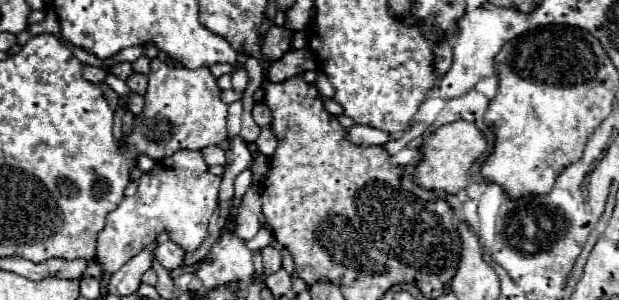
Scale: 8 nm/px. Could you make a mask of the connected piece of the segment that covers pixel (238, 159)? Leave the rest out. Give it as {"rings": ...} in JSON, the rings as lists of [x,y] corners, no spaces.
{"rings":[[[242,137],[230,139],[230,149],[226,151],[226,165],[224,165],[220,193],[218,193],[218,209],[214,211],[214,217],[210,217],[210,233],[208,233],[206,241],[194,253],[190,253],[186,257],[186,265],[192,265],[192,263],[200,261],[210,251],[210,245],[214,245],[214,241],[218,239],[218,233],[226,223],[228,209],[230,209],[230,203],[232,203],[234,179],[236,179],[238,173],[248,169],[252,165],[252,161],[254,161],[254,157],[248,151],[248,145],[246,145],[244,139]]]}

